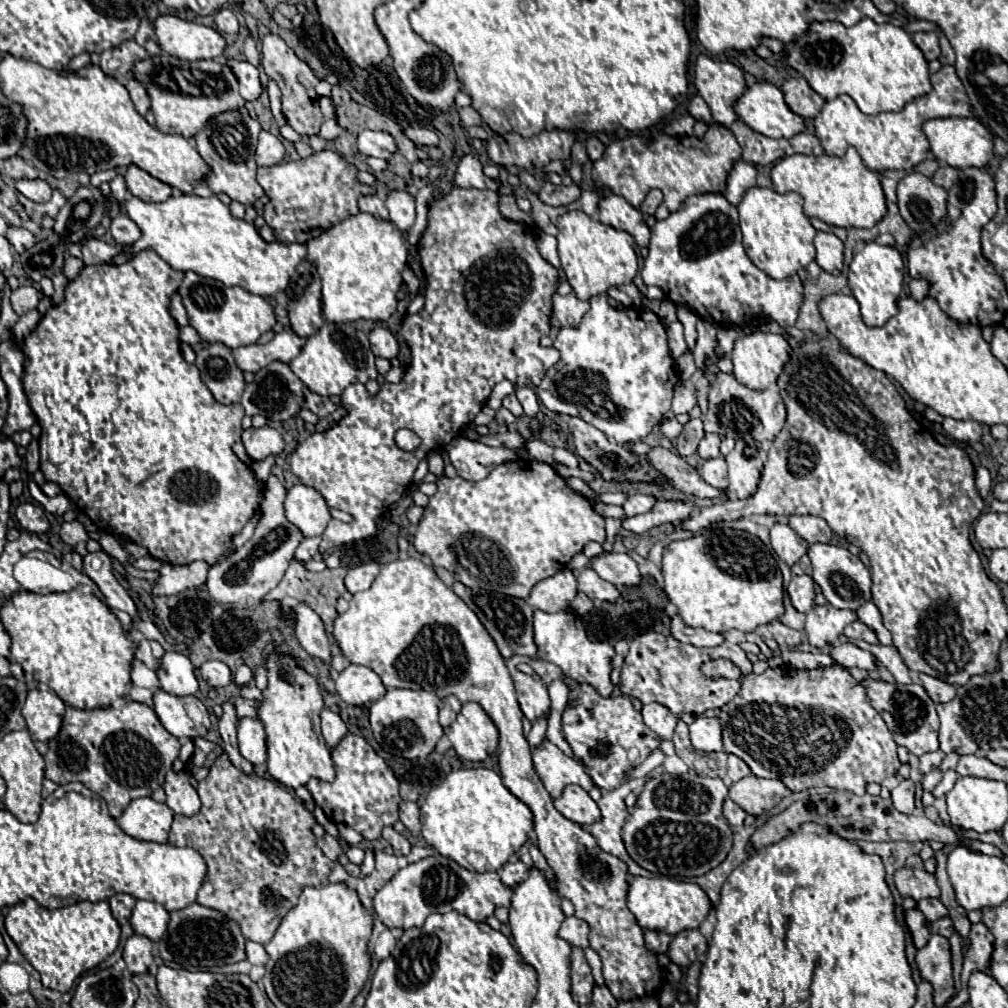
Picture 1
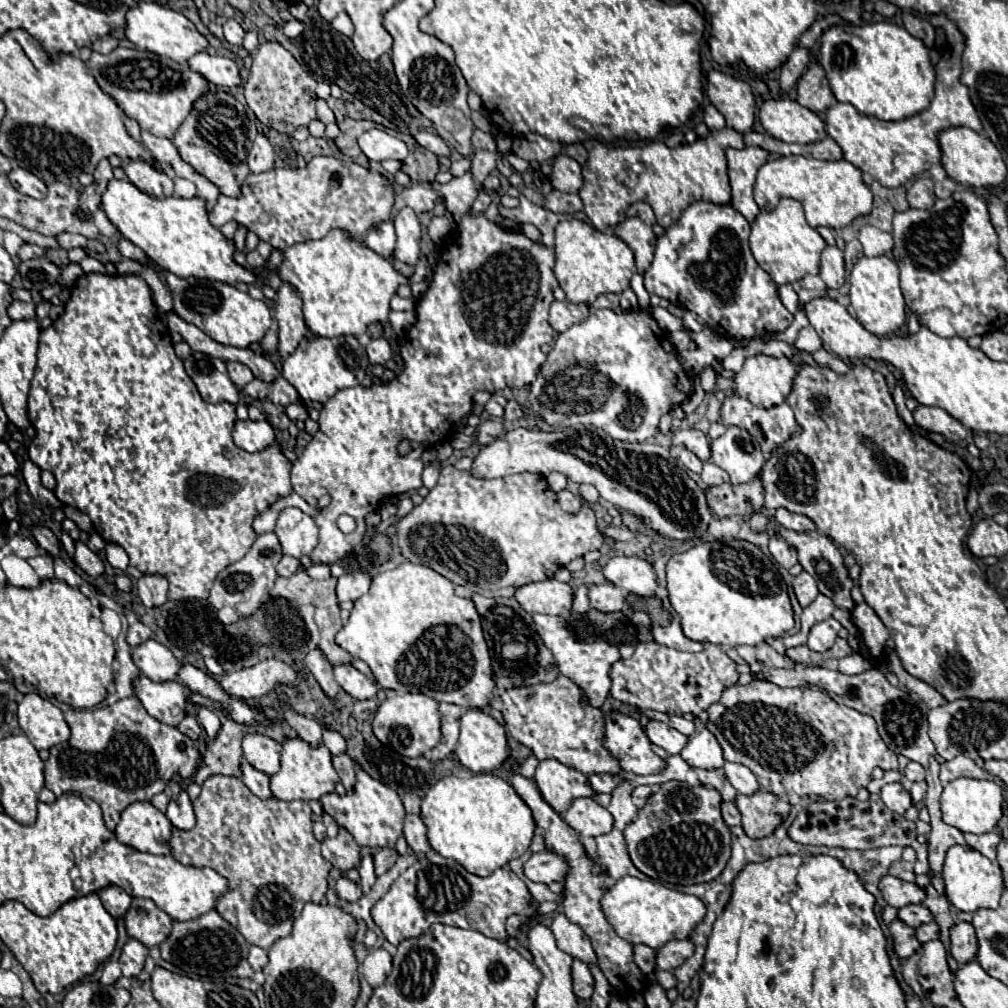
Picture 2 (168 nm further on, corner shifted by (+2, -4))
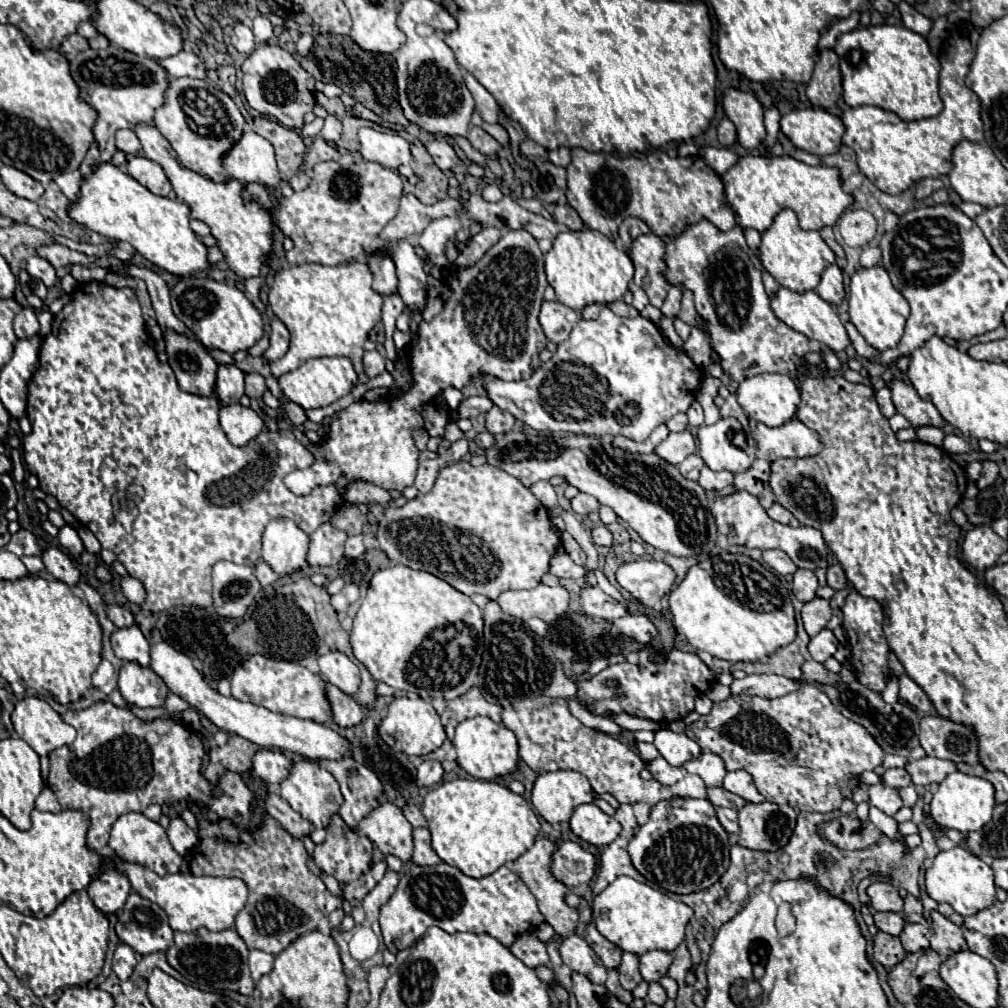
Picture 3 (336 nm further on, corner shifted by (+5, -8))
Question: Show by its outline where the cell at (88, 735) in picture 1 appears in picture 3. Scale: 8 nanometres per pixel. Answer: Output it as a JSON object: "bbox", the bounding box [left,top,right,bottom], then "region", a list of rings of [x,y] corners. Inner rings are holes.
{"bbox":[47,701,251,853],"region":[[[97,701],[87,709],[69,709],[63,721],[77,729],[73,745],[65,745],[49,753],[51,771],[47,785],[57,795],[63,809],[81,811],[89,819],[87,845],[97,853],[105,853],[113,823],[131,811],[143,813],[149,805],[175,805],[183,799],[205,805],[221,819],[229,819],[241,829],[249,829],[251,791],[239,773],[225,771],[219,779],[221,797],[215,797],[215,785],[201,773],[205,757],[199,735],[179,721],[153,719],[145,723],[133,713],[115,707],[111,701]]]}

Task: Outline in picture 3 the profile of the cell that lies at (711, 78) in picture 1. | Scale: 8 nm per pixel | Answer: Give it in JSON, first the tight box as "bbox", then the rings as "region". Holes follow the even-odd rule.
{"bbox":[723,89,767,149],"region":[[[727,89],[723,95],[723,109],[737,127],[741,147],[757,149],[765,141],[767,133],[763,125],[765,109],[751,93]]]}

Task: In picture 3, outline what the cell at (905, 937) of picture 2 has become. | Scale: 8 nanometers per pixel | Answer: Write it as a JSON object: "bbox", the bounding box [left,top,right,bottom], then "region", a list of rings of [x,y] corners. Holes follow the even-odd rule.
{"bbox":[873,933,907,969],"region":[[[877,933],[873,937],[873,959],[881,963],[885,969],[895,967],[899,961],[905,959],[905,955],[907,953],[897,937],[887,933]]]}

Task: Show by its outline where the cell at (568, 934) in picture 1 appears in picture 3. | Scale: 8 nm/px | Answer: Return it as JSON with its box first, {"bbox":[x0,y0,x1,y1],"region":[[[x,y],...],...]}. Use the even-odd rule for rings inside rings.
{"bbox":[559,935,607,983],"region":[[[571,935],[571,937],[563,939],[559,953],[563,957],[563,963],[567,967],[571,967],[575,973],[585,975],[593,983],[605,983],[607,969],[583,937]]]}

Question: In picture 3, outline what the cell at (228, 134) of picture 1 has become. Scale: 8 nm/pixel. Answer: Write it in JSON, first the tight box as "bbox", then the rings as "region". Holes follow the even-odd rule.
{"bbox":[153,77,245,181],"region":[[[179,77],[169,79],[169,89],[165,91],[165,103],[153,115],[155,127],[171,143],[179,161],[213,181],[225,181],[227,175],[221,167],[221,157],[231,149],[231,145],[241,137],[245,119],[233,99],[221,89],[213,87],[205,79]]]}

